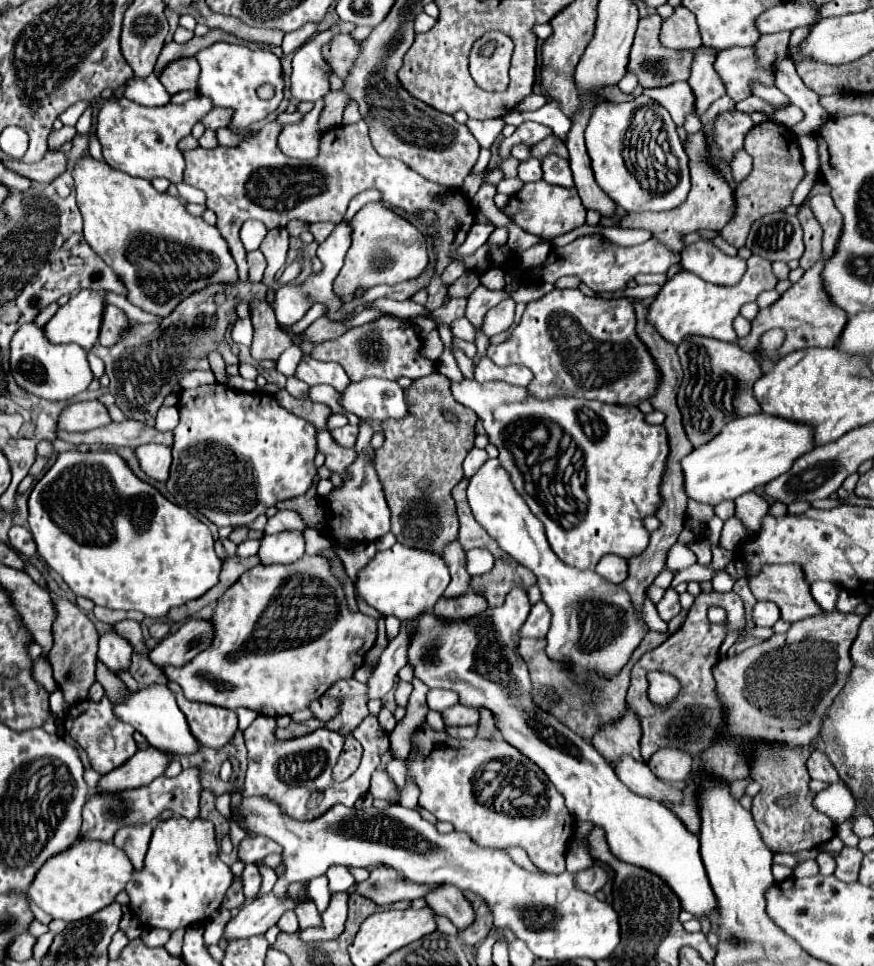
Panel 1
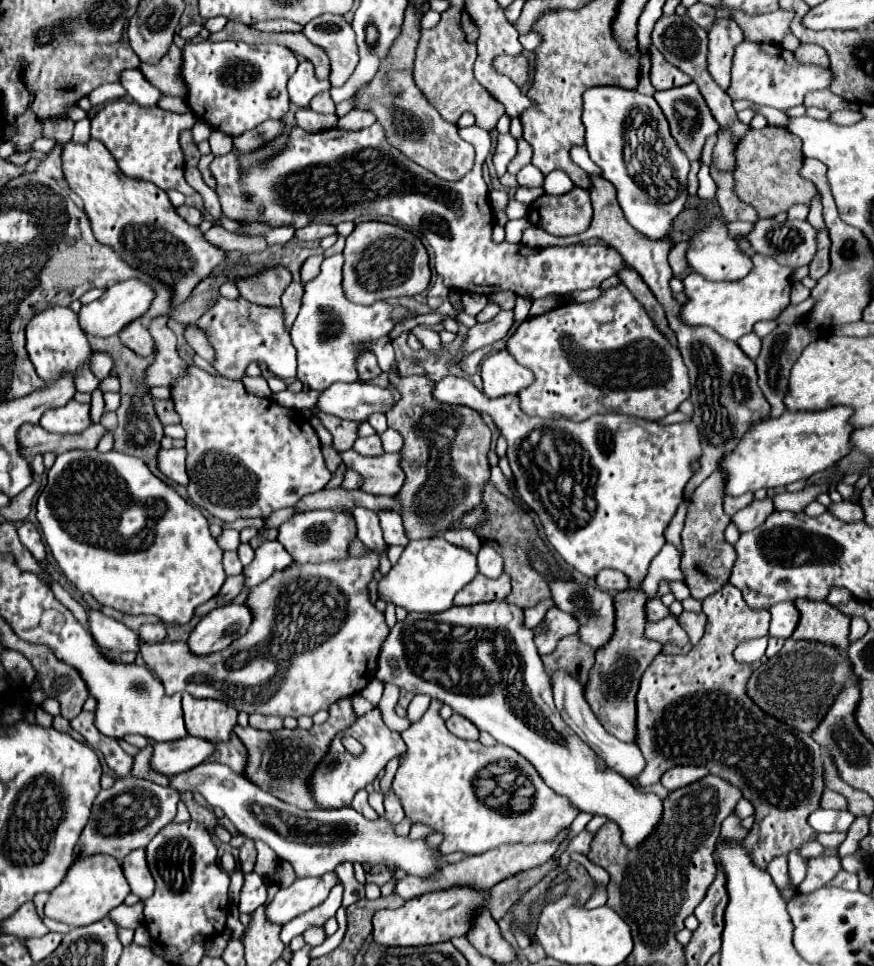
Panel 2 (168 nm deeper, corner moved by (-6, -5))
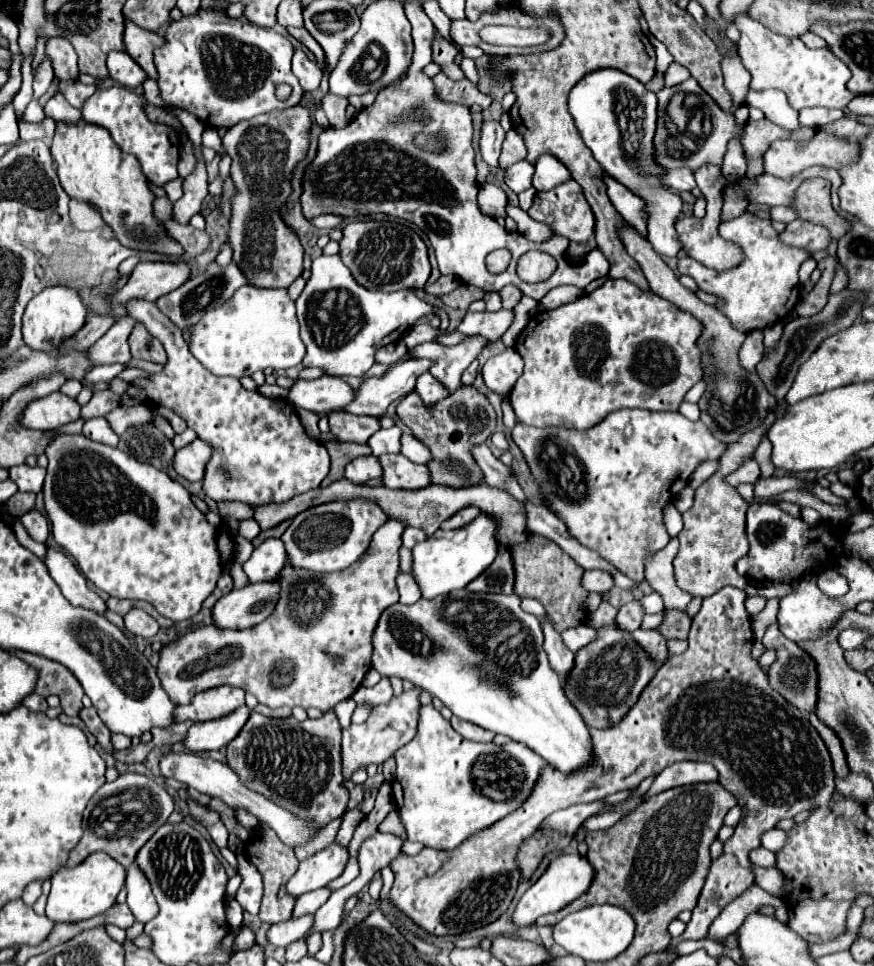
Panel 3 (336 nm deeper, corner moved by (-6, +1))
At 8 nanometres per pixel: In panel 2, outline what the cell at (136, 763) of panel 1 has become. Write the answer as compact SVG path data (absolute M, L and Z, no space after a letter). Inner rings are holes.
M184 737L178 741L168 741L168 743L156 743L152 757L150 757L150 767L162 775L176 775L184 773L212 755L214 745L198 739L198 737Z

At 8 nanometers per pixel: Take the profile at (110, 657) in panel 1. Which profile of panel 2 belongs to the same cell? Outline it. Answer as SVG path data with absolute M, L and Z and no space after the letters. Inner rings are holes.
M88 611L90 629L98 645L110 651L138 651L138 637L136 631L128 629L124 623L116 619L104 617L100 611Z

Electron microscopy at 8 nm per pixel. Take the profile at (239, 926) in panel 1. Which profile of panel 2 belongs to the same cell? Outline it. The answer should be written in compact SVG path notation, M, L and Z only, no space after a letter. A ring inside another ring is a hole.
M328 873L324 877L308 877L296 879L290 887L278 889L274 899L266 905L266 919L274 925L284 925L296 915L318 907L328 897L330 889L338 881L336 873Z

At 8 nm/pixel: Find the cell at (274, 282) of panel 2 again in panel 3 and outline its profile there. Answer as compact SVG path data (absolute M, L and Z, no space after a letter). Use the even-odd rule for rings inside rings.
M294 105L284 111L272 111L230 127L222 143L232 157L230 177L236 193L230 199L230 245L234 249L232 261L244 269L252 285L258 287L290 287L302 273L304 249L298 235L284 223L280 207L292 193L292 175L296 165L306 159L310 147L312 115L306 105Z

